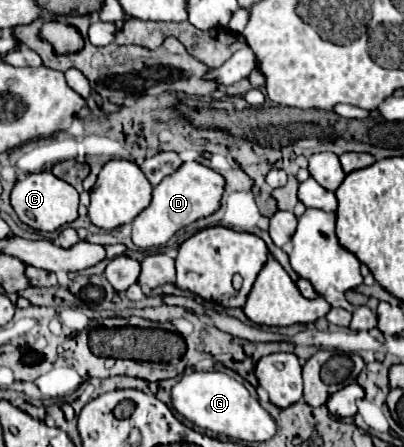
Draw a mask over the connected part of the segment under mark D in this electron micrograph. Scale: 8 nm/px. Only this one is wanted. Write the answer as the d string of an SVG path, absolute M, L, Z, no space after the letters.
M182 162L182 166L166 176L154 190L152 190L152 202L148 208L144 208L132 224L132 242L146 250L154 246L164 246L172 234L188 224L192 224L198 218L210 216L220 206L220 196L224 190L224 178L214 172L212 168L200 164L200 162Z

